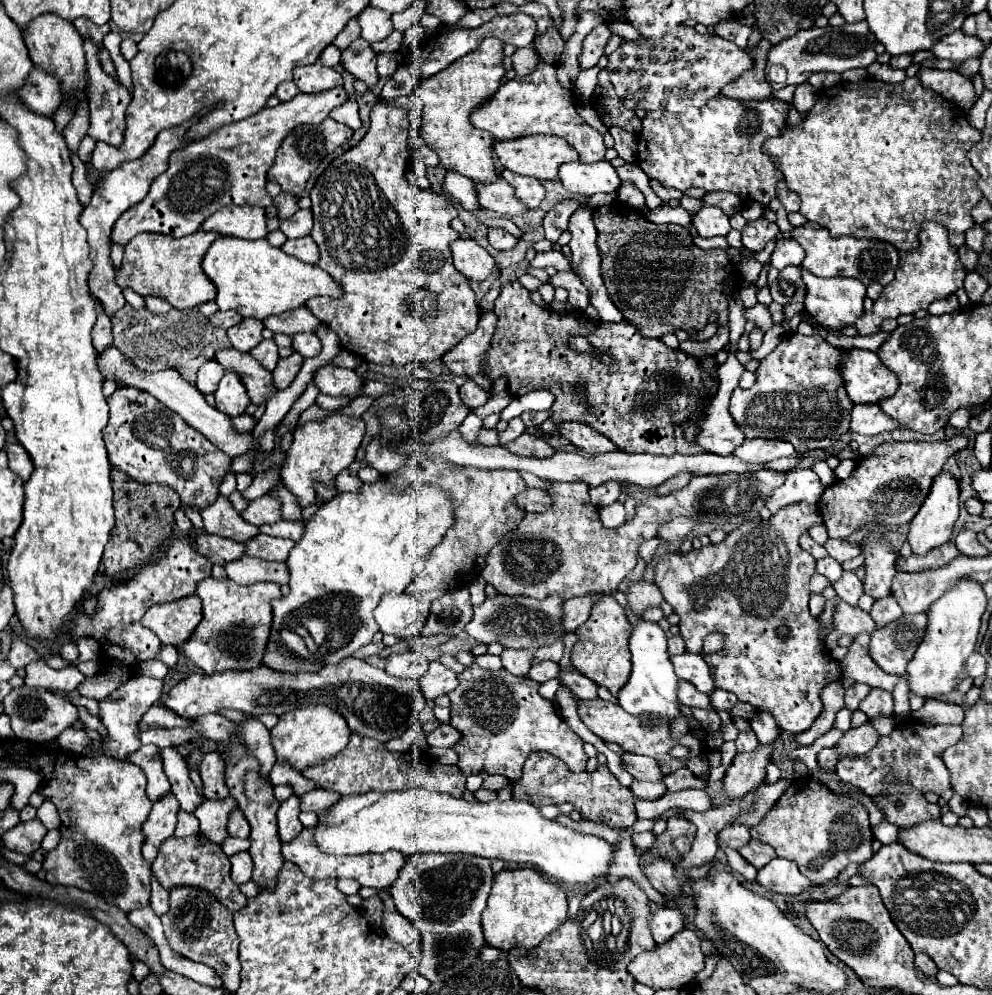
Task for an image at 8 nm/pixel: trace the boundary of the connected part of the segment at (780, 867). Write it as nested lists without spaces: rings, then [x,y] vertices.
[[[772,859],[768,865],[764,865],[758,871],[756,881],[776,893],[786,893],[786,895],[798,895],[804,889],[808,889],[812,883],[798,871],[796,863],[788,859]]]

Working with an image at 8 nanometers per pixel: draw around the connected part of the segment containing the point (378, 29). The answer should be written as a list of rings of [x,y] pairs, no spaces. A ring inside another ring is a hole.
[[[366,7],[360,15],[358,15],[358,23],[362,27],[362,39],[366,39],[368,43],[374,41],[384,41],[392,31],[392,19],[388,13],[376,9],[376,7]]]

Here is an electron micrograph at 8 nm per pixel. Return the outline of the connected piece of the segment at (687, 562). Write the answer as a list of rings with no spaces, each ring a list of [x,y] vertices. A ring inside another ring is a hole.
[[[796,503],[780,509],[776,517],[768,521],[740,525],[718,545],[708,545],[690,553],[668,553],[654,569],[654,583],[660,587],[664,601],[668,601],[680,617],[680,635],[686,643],[686,651],[702,655],[710,665],[718,689],[734,693],[740,701],[754,705],[758,711],[770,711],[780,729],[790,733],[802,733],[812,725],[822,711],[822,687],[842,679],[840,663],[824,651],[824,633],[820,631],[818,619],[808,611],[808,581],[816,573],[816,559],[800,547],[798,539],[816,523],[822,523],[818,509],[806,503]],[[780,625],[790,629],[788,641],[778,639],[776,629]],[[712,633],[724,635],[724,649],[704,653],[704,639]]]

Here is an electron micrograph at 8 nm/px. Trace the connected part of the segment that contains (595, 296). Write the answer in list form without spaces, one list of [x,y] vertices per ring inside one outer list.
[[[578,209],[570,217],[568,231],[572,233],[570,249],[572,249],[572,261],[574,269],[580,275],[582,283],[590,291],[590,305],[600,313],[602,321],[622,321],[622,313],[612,305],[608,291],[604,287],[602,271],[600,271],[600,251],[596,247],[598,231],[592,223],[592,211],[590,209]]]

